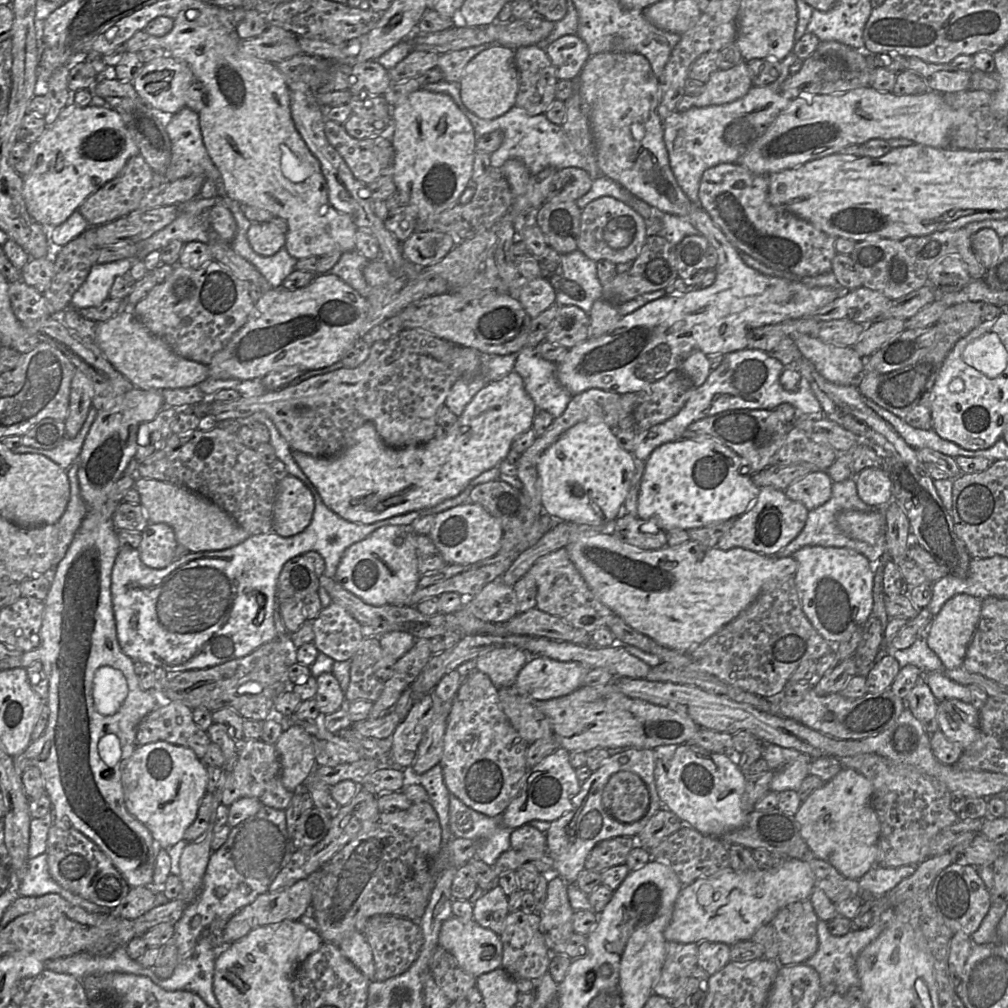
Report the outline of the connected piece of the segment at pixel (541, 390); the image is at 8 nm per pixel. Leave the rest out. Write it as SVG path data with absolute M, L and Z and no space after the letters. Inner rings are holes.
M524 346L517 354L513 372L523 379L538 410L546 410L554 418L564 412L573 395L559 382L557 363L541 357L535 346Z

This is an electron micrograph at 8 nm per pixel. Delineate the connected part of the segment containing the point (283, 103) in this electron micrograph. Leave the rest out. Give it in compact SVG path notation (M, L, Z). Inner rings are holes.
M180 12L166 35L153 36L139 31L124 45L127 52L135 53L148 47L160 47L167 55L189 66L195 81L205 90L206 106L199 112L200 129L205 148L221 174L225 194L240 204L266 210L273 217L284 219L288 224L284 247L292 257L300 260L355 250L358 228L347 214L337 211L329 202L320 164L306 146L291 117L290 89L283 74L276 65L245 55L240 50L239 42L235 28L224 27L221 23L201 26L187 20L184 12Z

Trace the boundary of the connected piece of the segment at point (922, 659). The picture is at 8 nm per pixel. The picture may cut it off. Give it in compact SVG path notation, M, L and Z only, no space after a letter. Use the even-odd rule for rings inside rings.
M929 623L917 640L908 648L898 650L888 646L888 655L892 655L899 663L900 668L911 664L922 673L942 671L944 669L940 658L927 645L927 637L932 623Z

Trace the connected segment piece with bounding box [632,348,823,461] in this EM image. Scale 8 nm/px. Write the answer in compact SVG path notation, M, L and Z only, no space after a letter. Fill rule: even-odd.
M746 348L725 354L720 366L712 370L707 380L693 390L683 408L676 415L649 429L636 432L633 456L646 461L658 446L683 438L684 431L691 423L727 410L773 410L781 403L789 403L800 415L823 414L821 405L805 377L801 377L796 391L787 391L781 386L779 378L785 368L796 370L794 364L784 367L779 360L758 349Z

